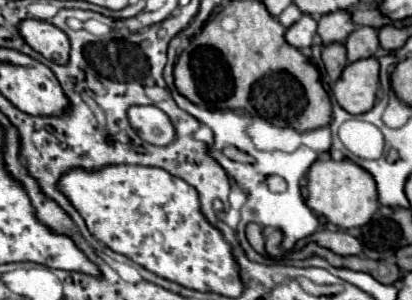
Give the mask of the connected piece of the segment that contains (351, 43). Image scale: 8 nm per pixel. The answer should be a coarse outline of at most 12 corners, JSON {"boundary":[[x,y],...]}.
{"boundary":[[355,27],[345,41],[349,63],[379,49],[373,27]]}

